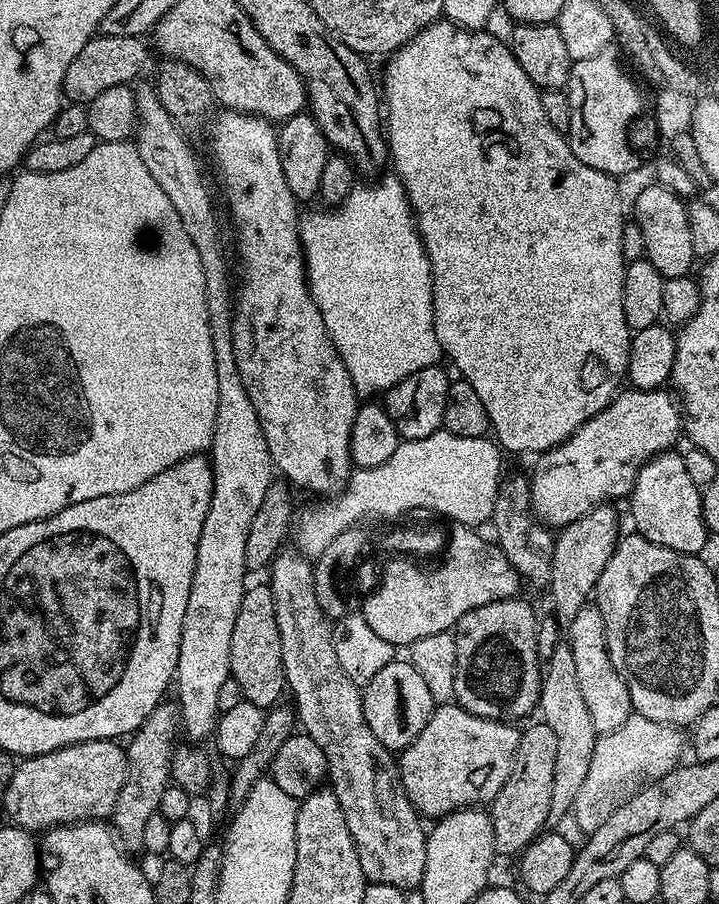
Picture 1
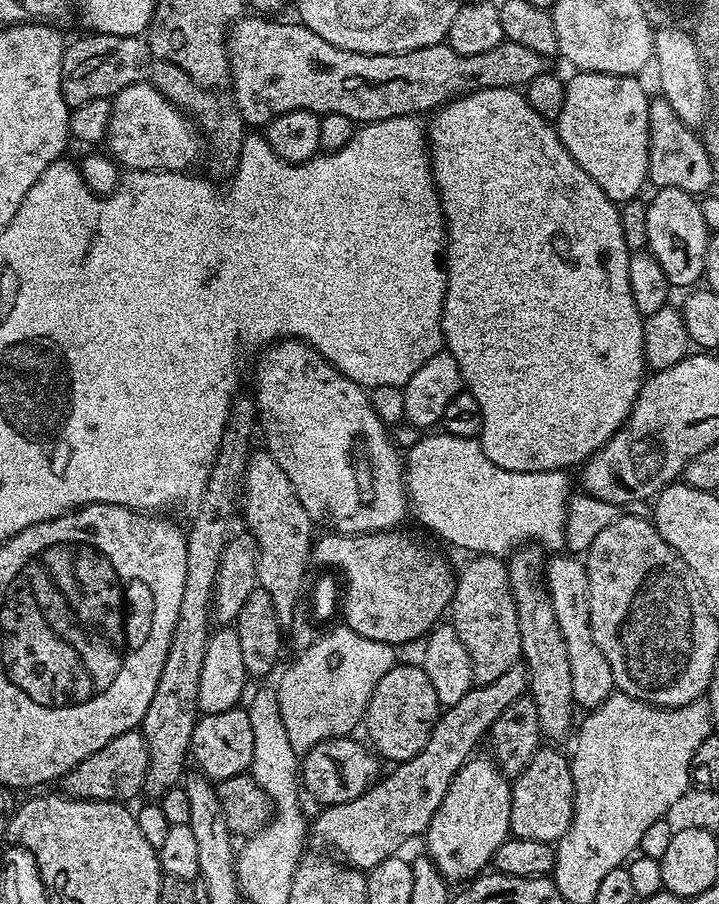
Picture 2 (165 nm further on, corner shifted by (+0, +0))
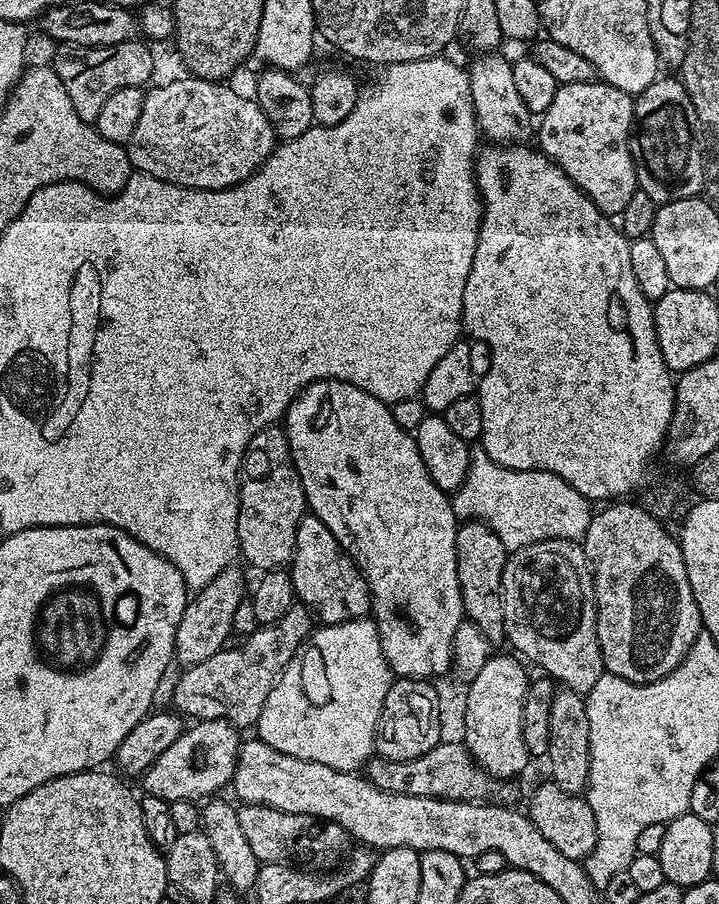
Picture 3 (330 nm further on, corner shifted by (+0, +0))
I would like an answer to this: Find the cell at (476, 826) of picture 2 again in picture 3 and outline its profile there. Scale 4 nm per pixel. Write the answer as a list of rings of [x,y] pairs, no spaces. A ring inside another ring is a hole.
[[[508,656],[489,657],[482,670],[469,681],[464,708],[462,743],[489,777],[497,776],[500,780],[518,775],[530,761],[522,734],[522,710],[530,692],[530,679],[522,668],[523,663],[516,660]]]

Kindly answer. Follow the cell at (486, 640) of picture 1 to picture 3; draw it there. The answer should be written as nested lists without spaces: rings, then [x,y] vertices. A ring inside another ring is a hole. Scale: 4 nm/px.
[[[464,522],[456,530],[456,569],[464,599],[464,615],[482,630],[489,645],[505,639],[504,630],[504,567],[510,553],[487,526],[479,522]]]

